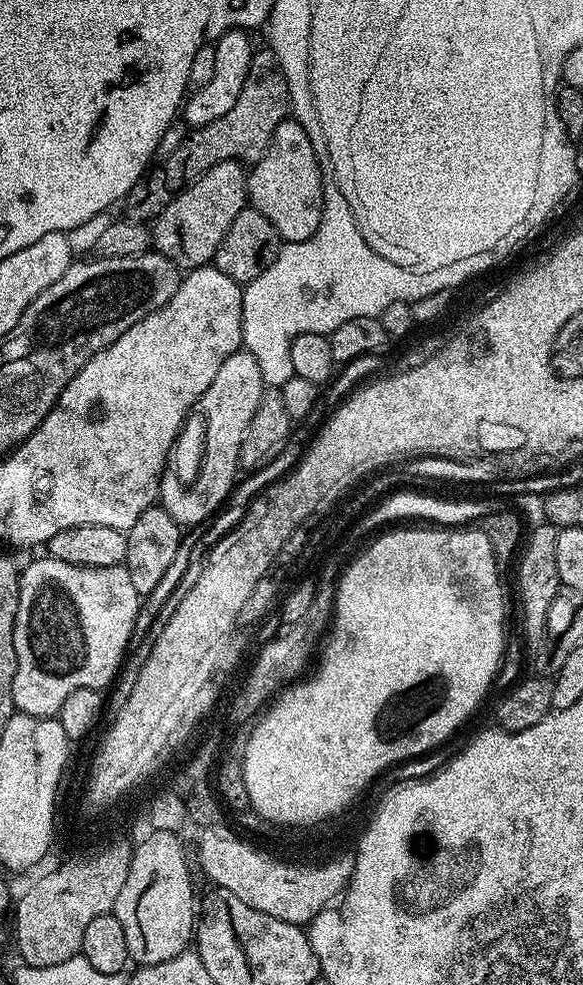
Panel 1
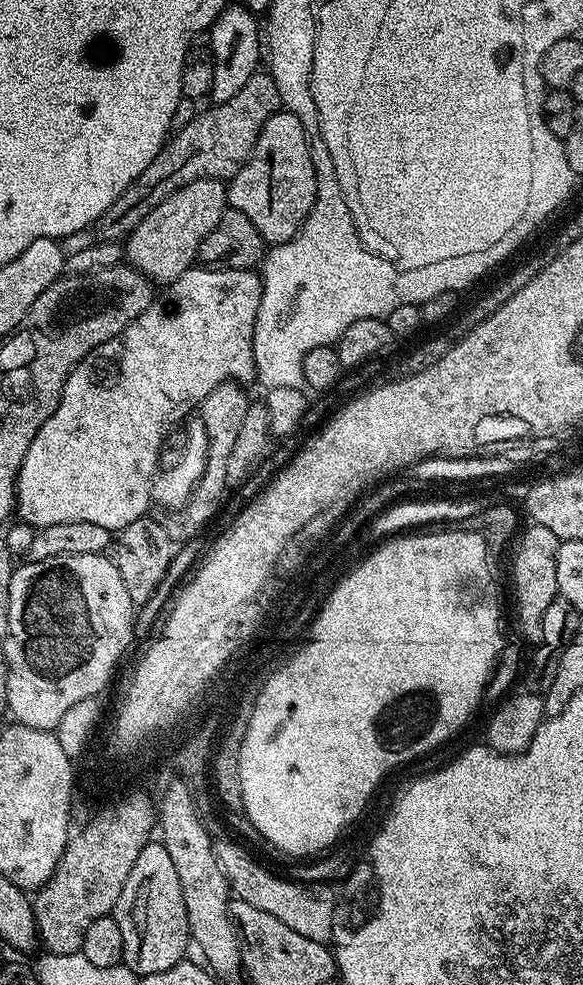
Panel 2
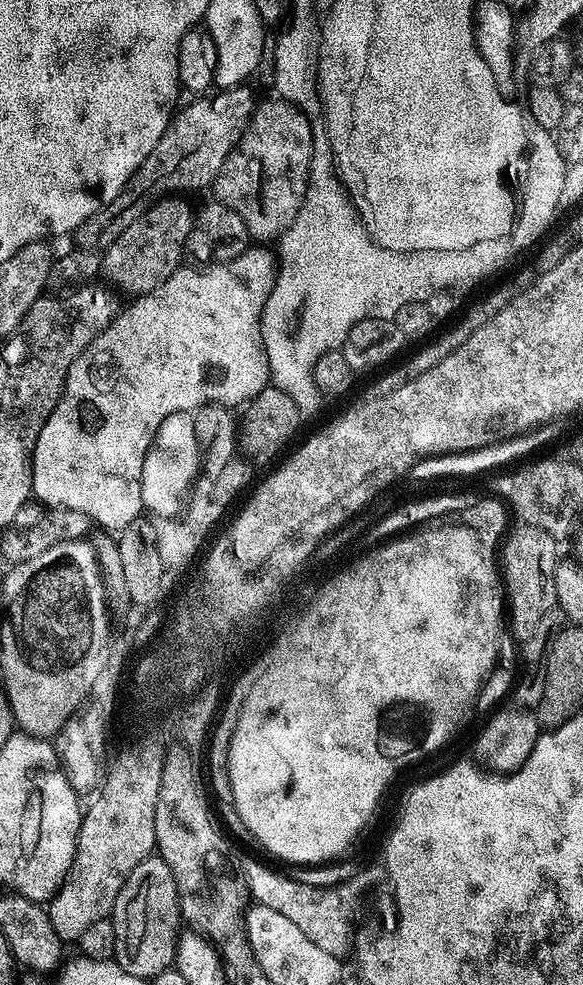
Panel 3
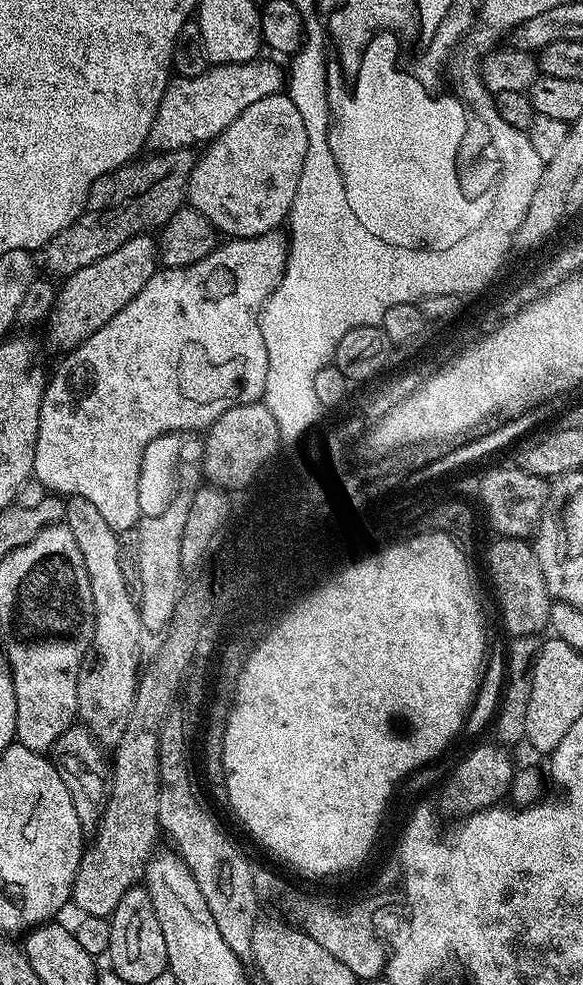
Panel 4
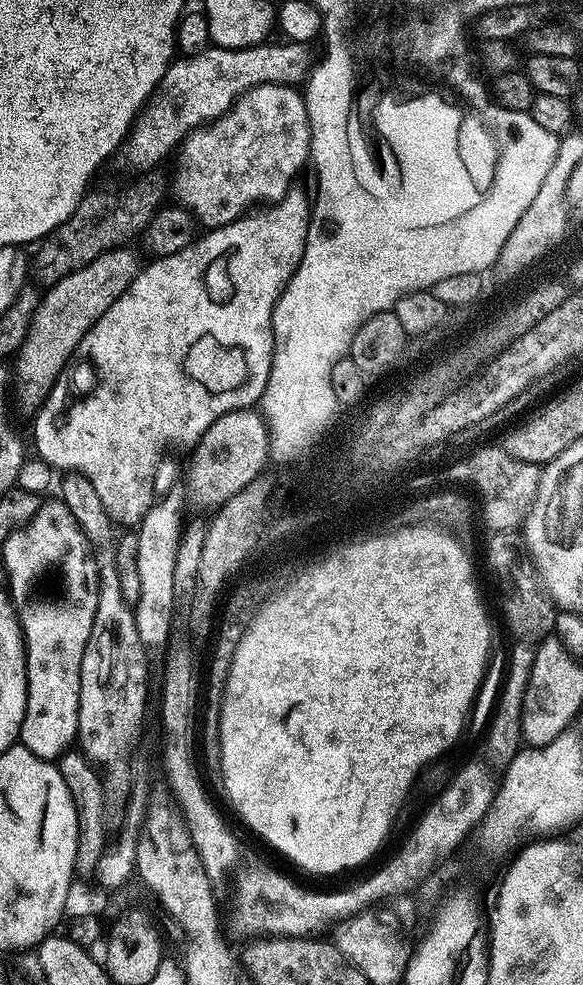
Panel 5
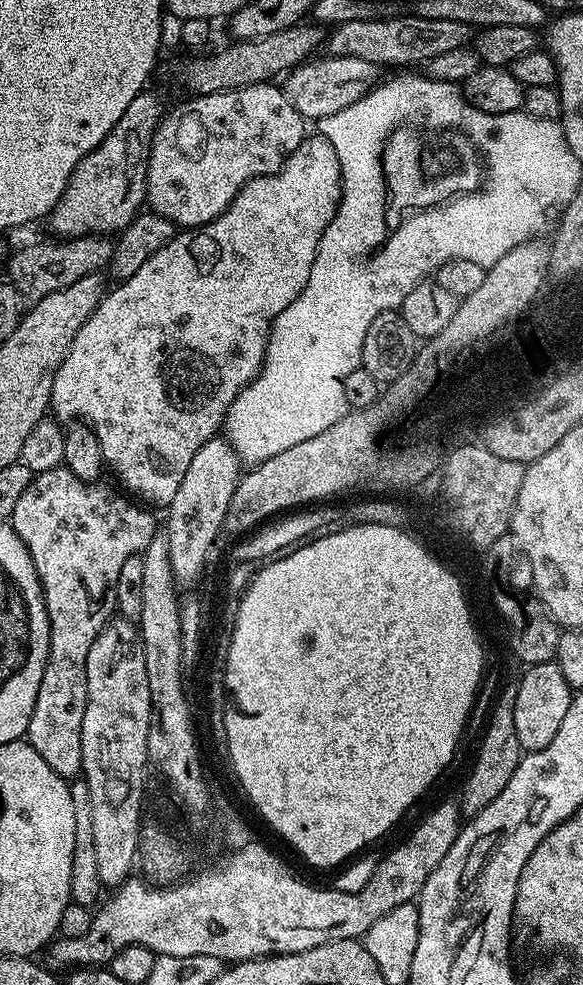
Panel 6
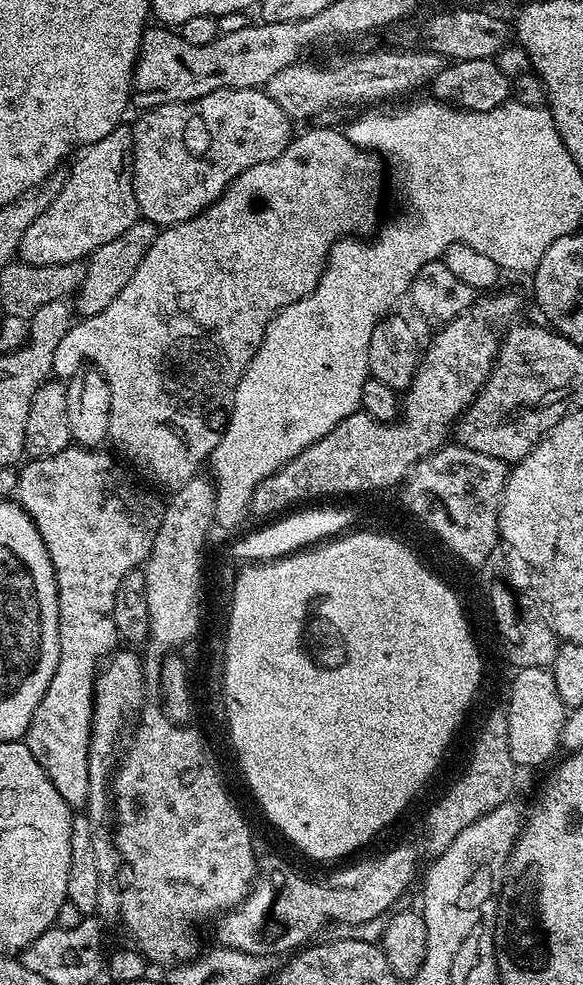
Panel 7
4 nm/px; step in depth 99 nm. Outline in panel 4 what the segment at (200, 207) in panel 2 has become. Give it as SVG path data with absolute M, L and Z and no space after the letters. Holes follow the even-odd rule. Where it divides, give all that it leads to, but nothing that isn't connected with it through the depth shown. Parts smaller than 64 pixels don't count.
M141 234L122 242L114 254L106 254L106 258L98 258L98 262L90 262L90 266L82 266L82 270L72 273L59 285L56 307L48 313L46 327L48 340L56 348L74 350L90 334L94 334L122 306L126 306L150 282L150 278L158 271L158 244L151 235Z

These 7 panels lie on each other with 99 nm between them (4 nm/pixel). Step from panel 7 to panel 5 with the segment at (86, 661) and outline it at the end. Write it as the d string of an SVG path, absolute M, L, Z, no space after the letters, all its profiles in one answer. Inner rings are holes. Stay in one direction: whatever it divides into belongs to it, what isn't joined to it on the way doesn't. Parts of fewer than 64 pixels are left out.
M59 498L45 499L36 513L19 528L15 528L2 545L4 566L8 570L8 582L12 586L10 594L18 605L28 666L28 697L19 743L38 754L38 758L53 762L59 761L77 739L82 654L86 654L86 642L90 642L90 630L94 626L94 614L98 610L100 573L97 561L92 561L92 556L88 553L88 546L89 538L84 535L74 514Z

